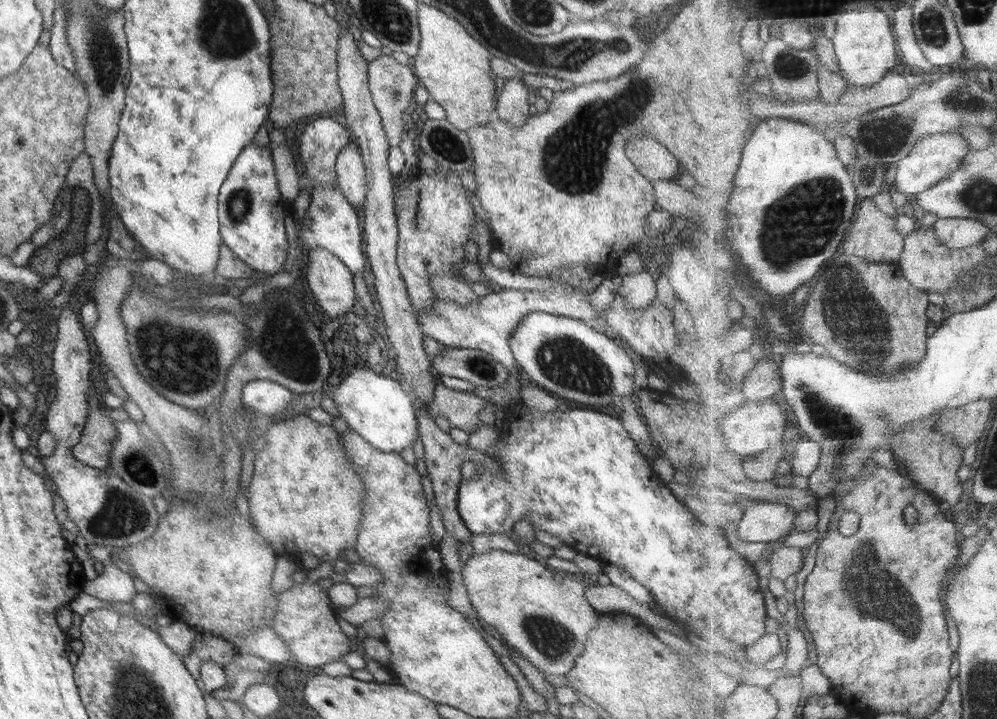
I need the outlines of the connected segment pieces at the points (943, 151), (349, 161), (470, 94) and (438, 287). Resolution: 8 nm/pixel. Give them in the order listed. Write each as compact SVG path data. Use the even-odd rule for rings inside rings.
M946 132L945 134L927 135L917 139L917 144L909 156L897 162L898 169L893 189L906 196L928 191L937 183L948 179L961 166L970 149L968 141L959 133Z
M348 142L339 149L334 162L336 186L354 208L364 203L366 193L365 171L358 147Z
M419 5L416 10L420 42L413 57L413 72L428 96L444 110L447 122L464 133L467 129L487 124L494 117L494 75L489 54L467 31L437 8Z
M449 273L433 275L427 282L438 300L452 300L457 305L465 306L475 303L478 299L469 283Z

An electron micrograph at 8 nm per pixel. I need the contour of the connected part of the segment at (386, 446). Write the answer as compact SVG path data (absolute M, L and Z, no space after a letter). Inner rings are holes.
M354 368L333 389L329 389L329 393L336 404L338 416L373 448L399 453L412 447L418 436L415 400L407 396L408 390L397 380L384 378L371 370Z

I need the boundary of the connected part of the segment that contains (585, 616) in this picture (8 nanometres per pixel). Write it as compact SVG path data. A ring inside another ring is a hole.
M503 550L471 554L462 561L460 573L469 602L486 628L545 674L563 676L573 668L576 658L583 652L588 635L597 626L598 619L598 612L585 600L583 594L586 588L583 588L583 584L573 578L562 578L553 568L529 556Z

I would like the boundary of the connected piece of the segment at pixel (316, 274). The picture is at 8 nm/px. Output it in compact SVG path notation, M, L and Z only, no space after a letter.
M313 246L309 250L307 256L307 268L305 268L305 278L307 279L307 288L311 290L311 294L315 296L319 308L329 317L334 319L339 317L341 320L350 311L358 309L356 304L356 296L353 285L353 276L337 257L331 252L321 248L321 246Z

